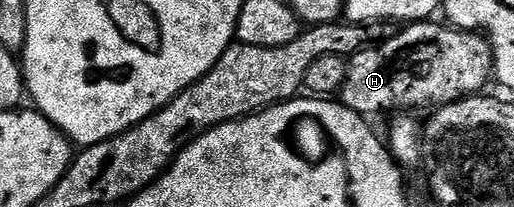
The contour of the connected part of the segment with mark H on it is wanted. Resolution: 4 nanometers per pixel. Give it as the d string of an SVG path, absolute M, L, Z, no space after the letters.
M424 20L404 25L396 38L383 42L380 46L359 49L350 55L347 63L347 75L339 87L338 101L345 108L364 116L371 114L391 114L396 112L415 112L432 102L432 107L448 106L451 102L460 102L462 98L478 95L491 82L495 73L494 53L491 43L482 33L464 33L450 25L438 26L435 20Z

